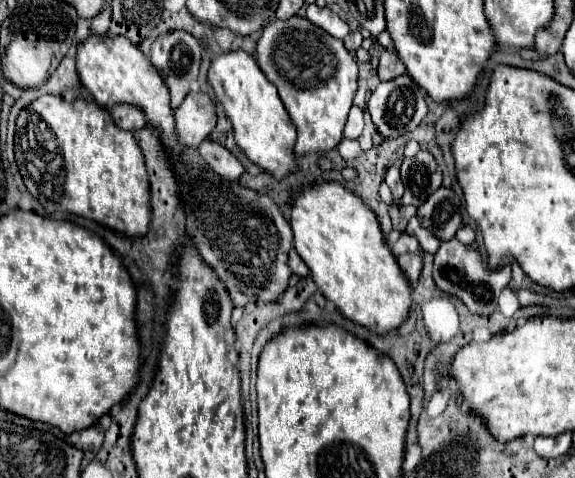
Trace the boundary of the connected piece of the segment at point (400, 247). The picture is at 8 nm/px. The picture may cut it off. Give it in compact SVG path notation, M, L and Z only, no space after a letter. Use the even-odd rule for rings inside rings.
M401 235L401 239L397 243L391 245L391 251L395 257L403 255L403 253L413 253L413 251L419 251L419 243L415 237L409 237L409 235Z

